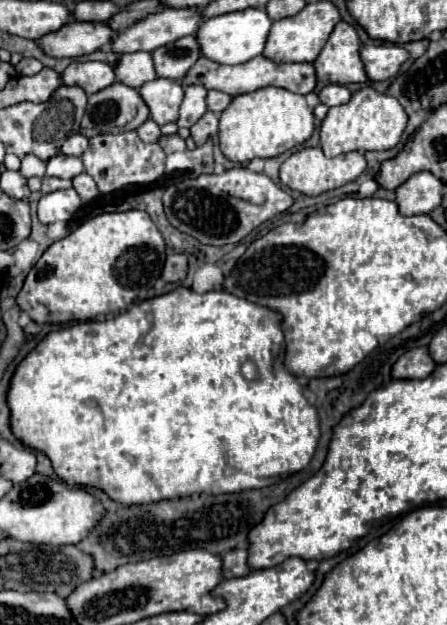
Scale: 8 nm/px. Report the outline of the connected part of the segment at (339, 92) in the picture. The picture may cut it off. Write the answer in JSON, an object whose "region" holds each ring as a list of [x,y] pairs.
{"region":[[[325,85],[319,93],[317,93],[317,97],[319,97],[319,101],[323,103],[323,105],[327,105],[327,107],[333,107],[333,105],[343,105],[343,103],[347,103],[349,99],[351,99],[351,91],[347,89],[347,87],[343,87],[343,85]]]}

